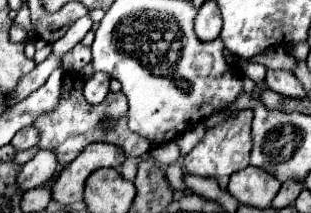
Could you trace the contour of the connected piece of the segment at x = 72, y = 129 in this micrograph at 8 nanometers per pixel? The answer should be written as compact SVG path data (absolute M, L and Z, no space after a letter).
M66 73L62 81L62 101L54 113L46 113L46 117L38 117L34 127L40 129L40 149L54 149L58 161L62 165L74 161L80 151L96 141L118 145L126 151L130 157L142 157L152 149L150 141L144 137L138 137L128 129L128 101L122 91L108 93L106 99L100 105L88 105L82 97L82 77L76 73Z

